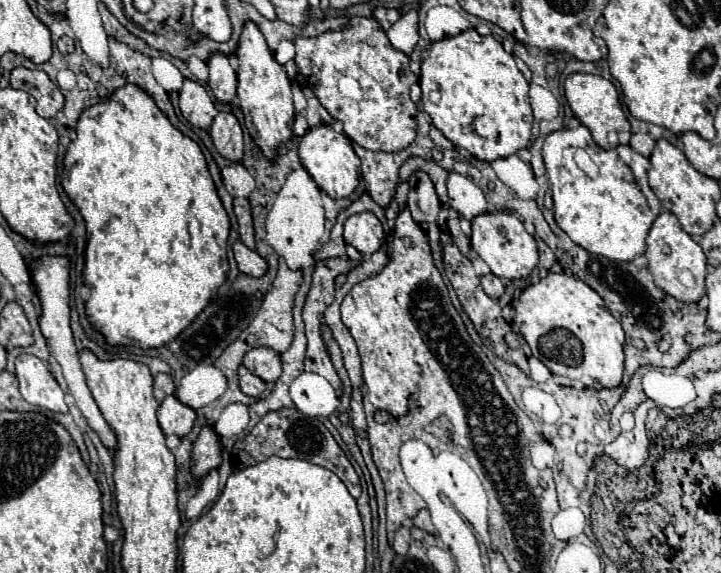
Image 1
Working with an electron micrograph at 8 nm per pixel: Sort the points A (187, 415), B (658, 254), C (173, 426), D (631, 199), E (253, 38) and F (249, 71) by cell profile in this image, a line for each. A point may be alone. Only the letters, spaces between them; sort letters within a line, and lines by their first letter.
A C
B
D
E F

